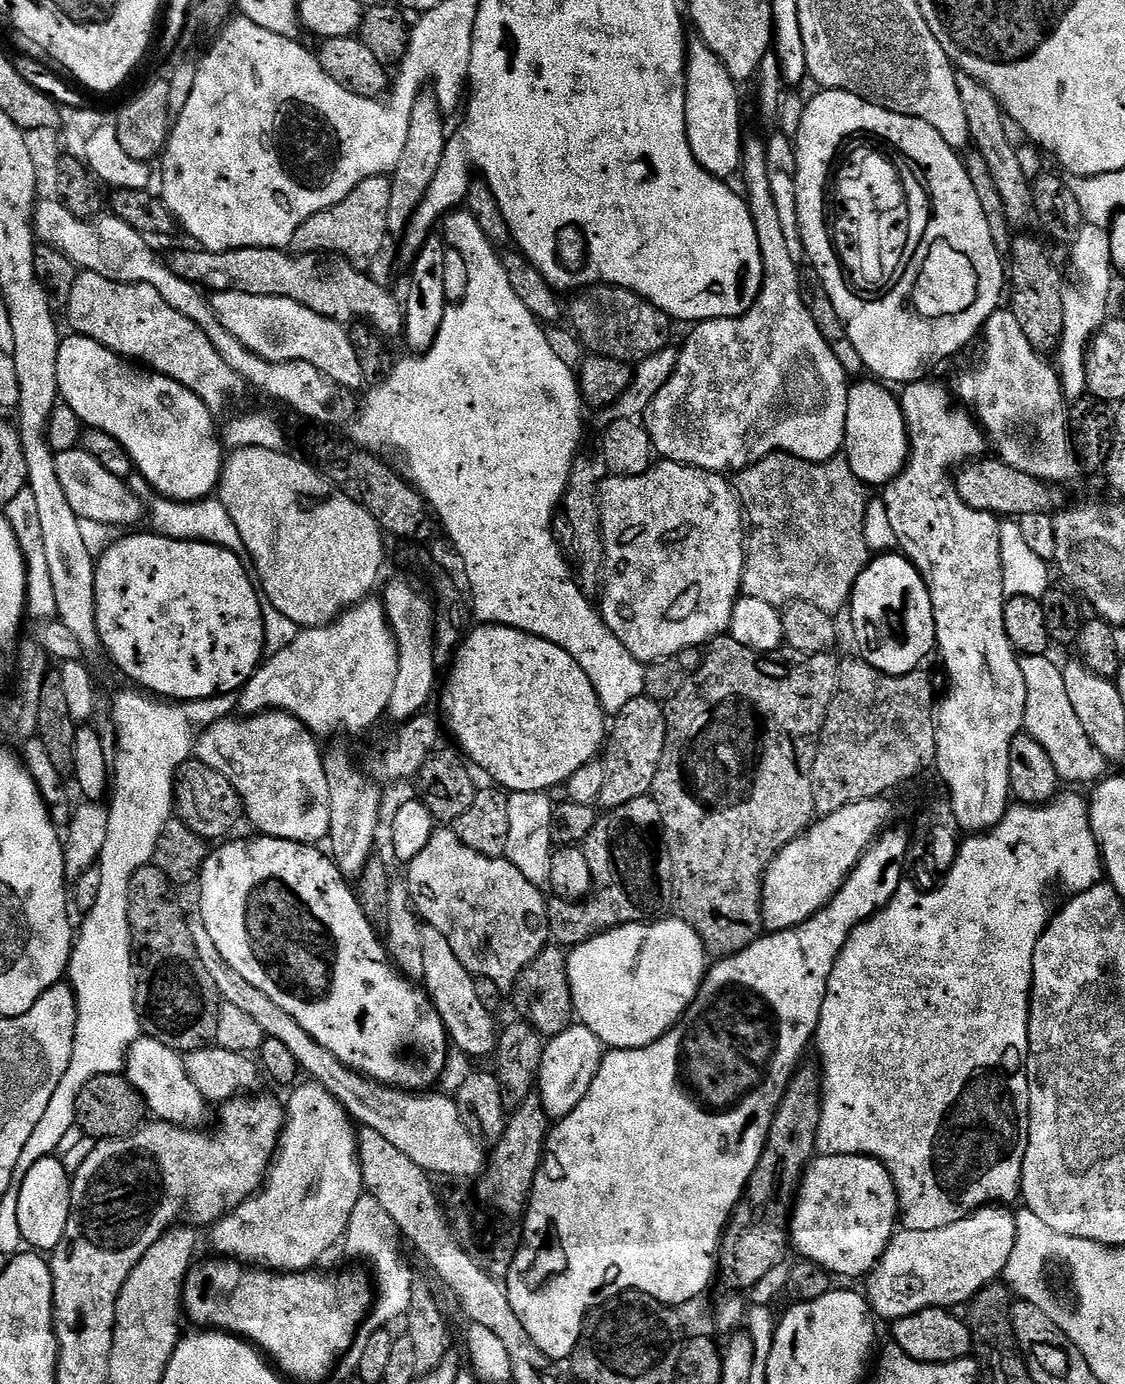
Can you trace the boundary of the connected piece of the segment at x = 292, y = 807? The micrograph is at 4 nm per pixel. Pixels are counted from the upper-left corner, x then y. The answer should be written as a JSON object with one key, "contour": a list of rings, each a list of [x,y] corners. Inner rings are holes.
{"contour":[[[273,710],[244,714],[239,718],[241,720],[213,719],[201,731],[204,733],[195,737],[195,759],[210,766],[210,770],[218,770],[218,774],[222,774],[222,778],[226,778],[230,786],[238,790],[244,803],[244,816],[257,828],[255,831],[259,835],[313,846],[327,841],[330,831],[330,782],[326,782],[325,753],[322,748],[320,752],[321,741],[309,732],[301,720],[288,712]]]}

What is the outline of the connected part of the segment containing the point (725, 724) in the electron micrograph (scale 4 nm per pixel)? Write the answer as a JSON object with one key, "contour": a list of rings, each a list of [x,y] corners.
{"contour":[[[721,634],[709,640],[706,647],[703,649],[700,657],[700,665],[697,666],[696,671],[687,677],[684,685],[678,690],[675,697],[667,701],[664,713],[666,714],[666,726],[668,733],[666,734],[666,750],[662,750],[662,762],[658,762],[658,774],[654,774],[654,786],[651,790],[652,799],[658,802],[658,810],[662,814],[662,827],[664,829],[664,845],[668,848],[670,854],[670,862],[672,863],[672,894],[674,897],[674,908],[677,908],[679,919],[685,920],[690,927],[698,934],[698,938],[702,938],[705,949],[713,957],[723,958],[726,956],[733,956],[735,952],[746,950],[746,946],[750,946],[754,941],[759,940],[762,933],[765,931],[764,919],[762,918],[762,898],[764,897],[764,874],[768,870],[769,864],[780,851],[790,842],[794,842],[801,836],[804,831],[812,827],[814,817],[817,815],[816,807],[814,806],[814,794],[812,793],[812,763],[816,757],[816,748],[820,745],[820,731],[824,725],[824,719],[828,713],[830,702],[836,693],[836,679],[838,678],[838,670],[840,669],[840,660],[837,657],[832,657],[831,651],[826,652],[792,652],[788,656],[777,655],[773,658],[768,654],[761,654],[750,650],[746,646],[742,646],[742,642],[734,642],[731,634]]]}

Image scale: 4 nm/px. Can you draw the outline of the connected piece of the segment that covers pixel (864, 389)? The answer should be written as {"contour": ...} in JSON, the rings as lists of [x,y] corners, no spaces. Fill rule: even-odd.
{"contour":[[[867,379],[861,384],[853,383],[848,390],[843,455],[847,456],[850,470],[854,470],[861,484],[883,486],[890,483],[908,462],[908,427],[897,393],[875,379]]]}

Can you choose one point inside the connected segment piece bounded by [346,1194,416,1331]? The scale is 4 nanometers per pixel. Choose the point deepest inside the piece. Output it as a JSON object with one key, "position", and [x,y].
{"position":[370,1230]}

